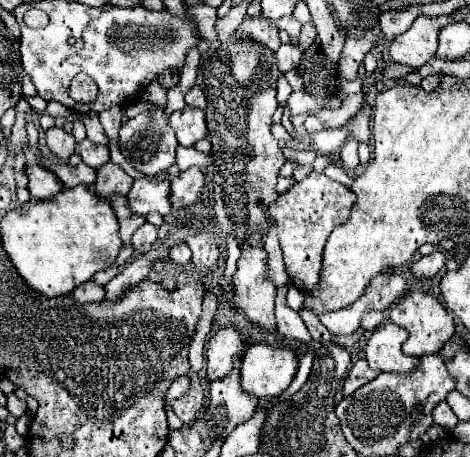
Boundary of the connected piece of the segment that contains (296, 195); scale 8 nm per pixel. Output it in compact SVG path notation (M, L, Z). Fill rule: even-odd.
M310 173L300 183L294 183L286 193L282 193L276 203L268 209L270 217L276 221L278 241L284 253L284 265L290 281L300 291L314 291L318 285L318 273L322 269L322 249L328 235L336 225L344 223L350 215L356 195L338 181L332 181L324 173Z

